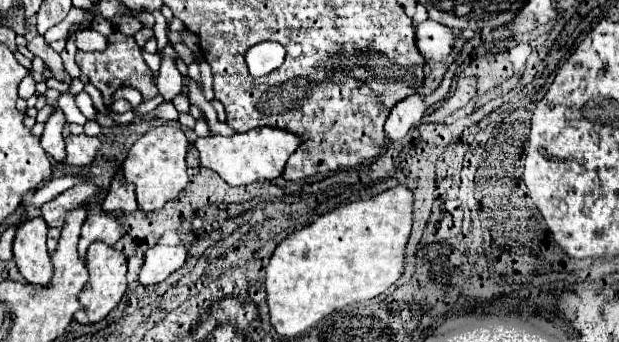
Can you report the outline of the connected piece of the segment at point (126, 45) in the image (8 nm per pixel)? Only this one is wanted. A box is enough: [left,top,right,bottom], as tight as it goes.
[76,31,158,109]

